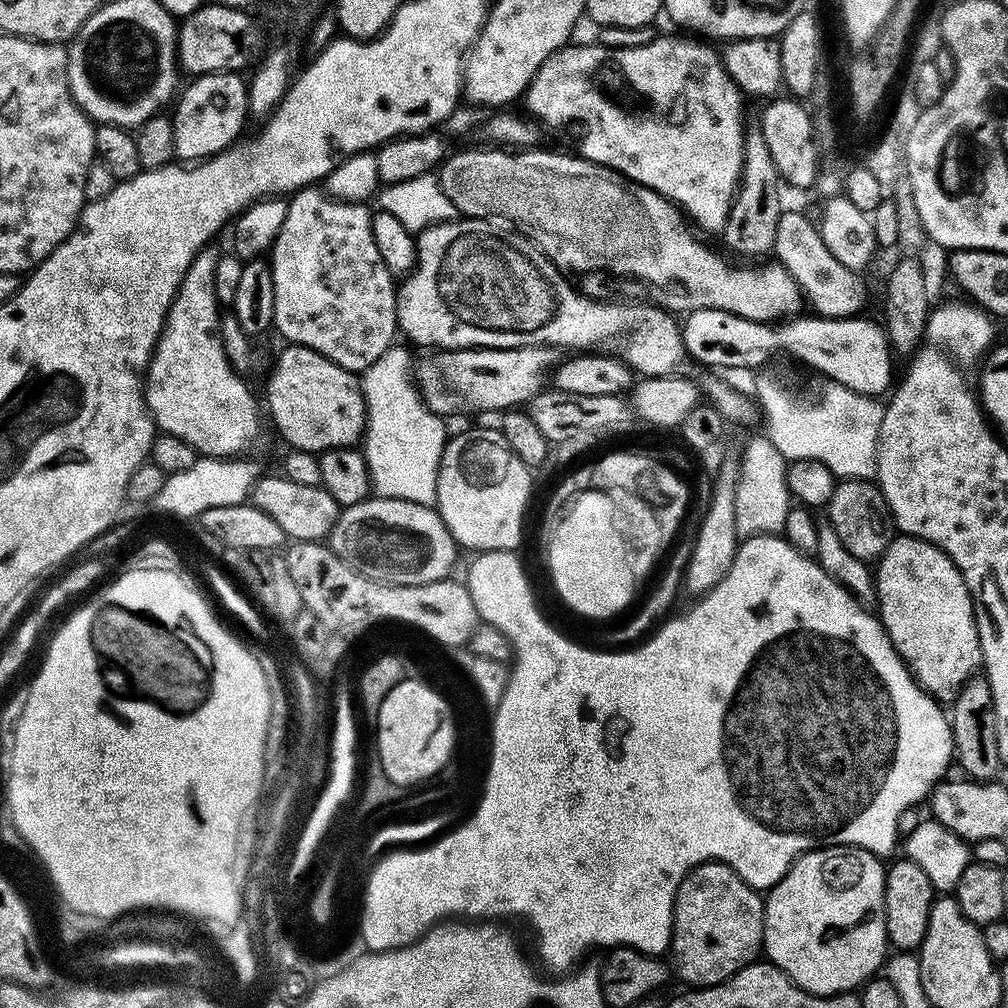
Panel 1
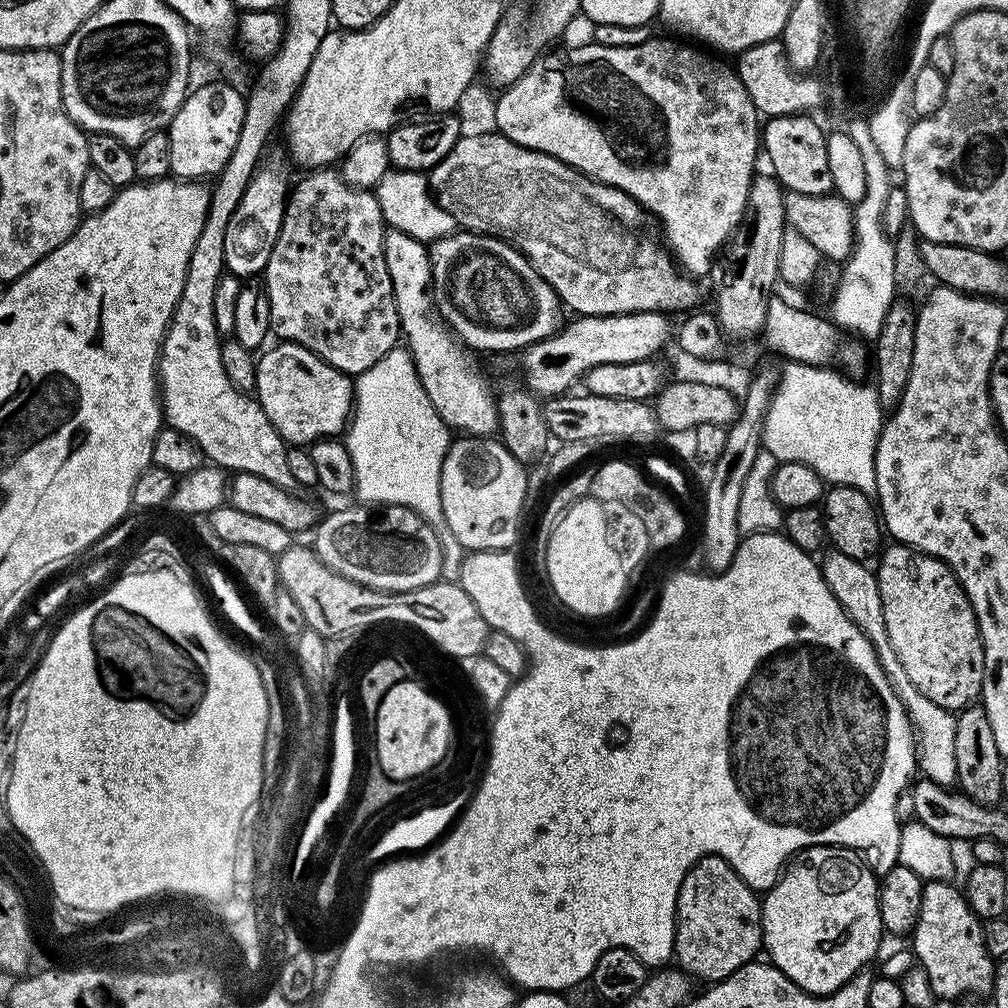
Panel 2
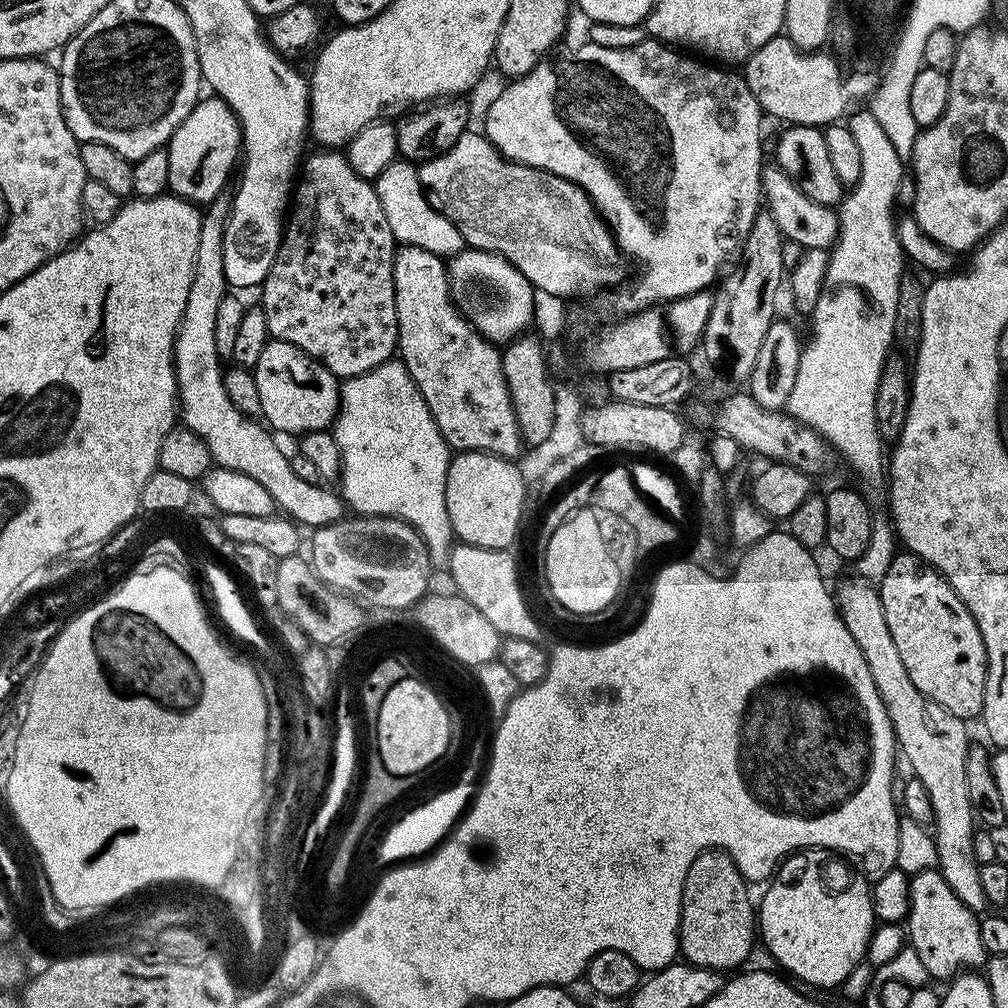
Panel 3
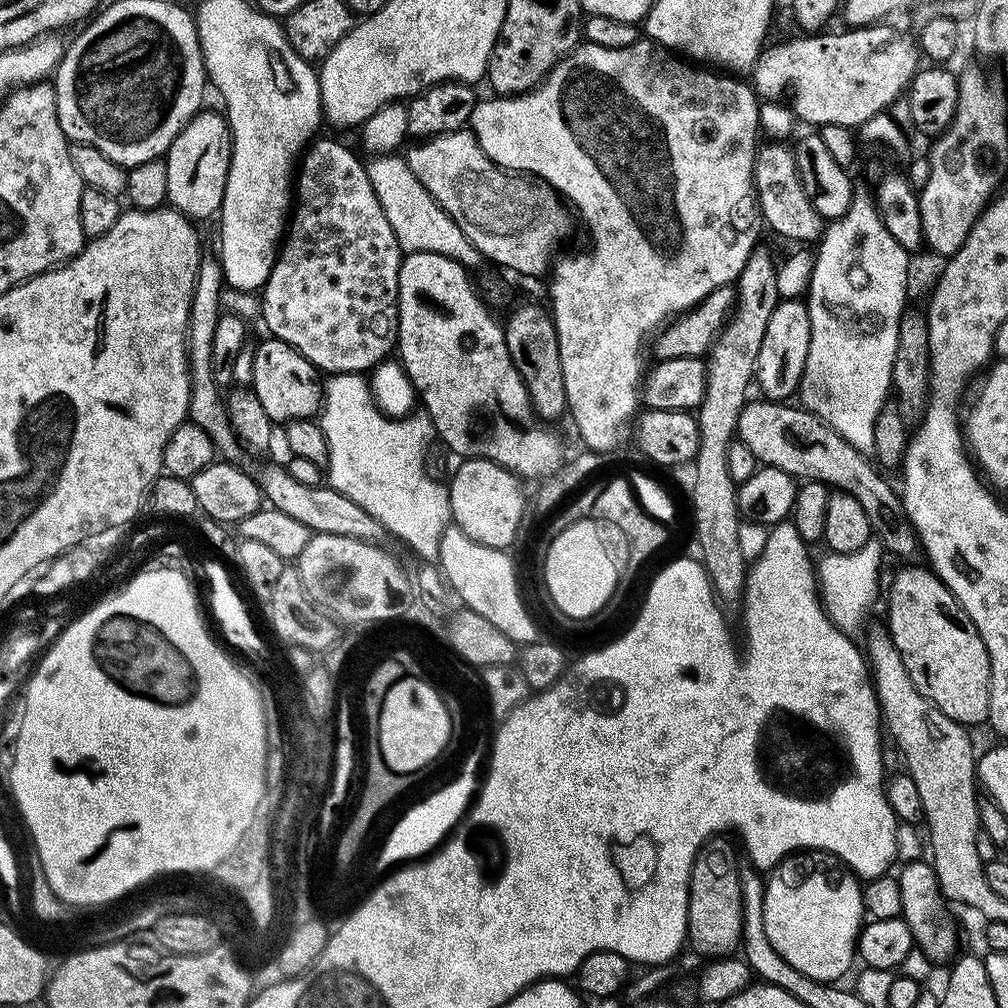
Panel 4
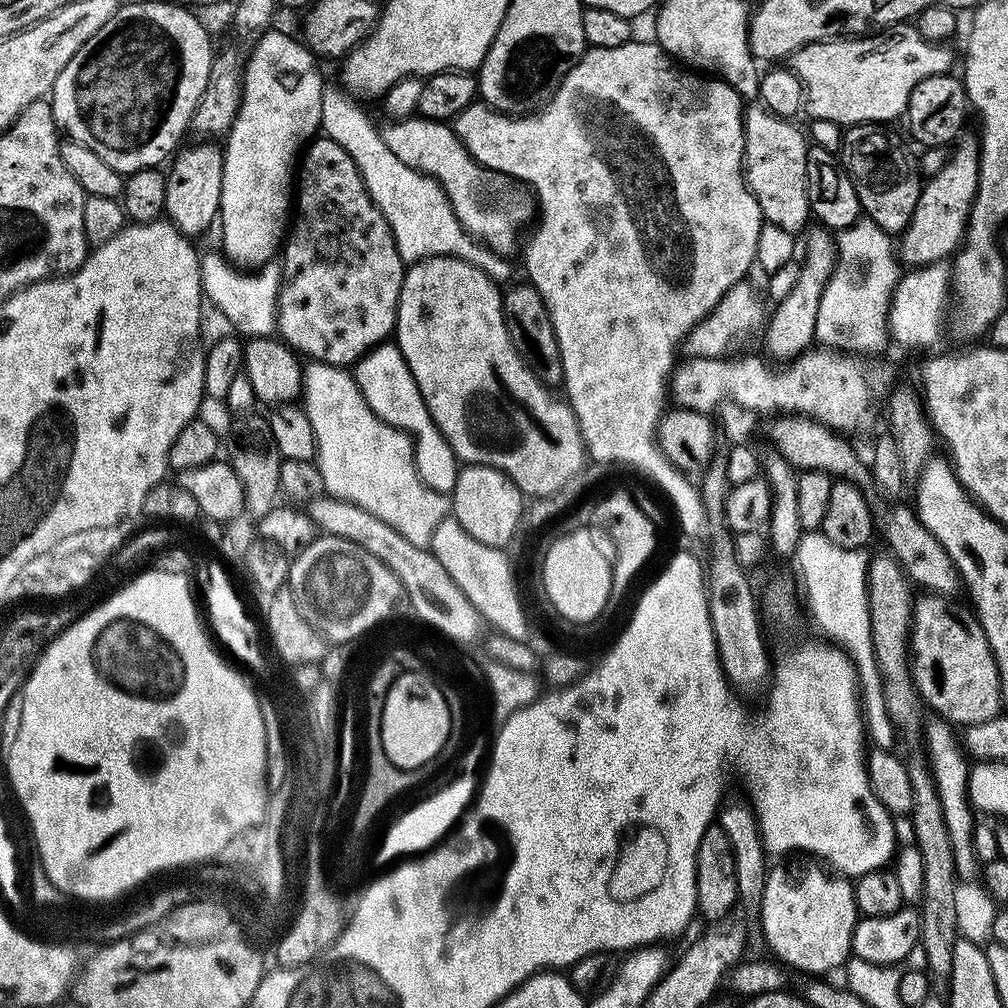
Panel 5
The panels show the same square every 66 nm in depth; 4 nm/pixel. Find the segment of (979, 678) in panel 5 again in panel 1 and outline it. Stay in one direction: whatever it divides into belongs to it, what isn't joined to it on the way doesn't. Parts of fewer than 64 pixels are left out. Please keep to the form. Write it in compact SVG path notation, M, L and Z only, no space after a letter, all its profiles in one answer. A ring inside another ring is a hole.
M896 534L875 561L874 579L874 600L880 603L887 643L929 696L937 702L952 702L982 664L972 593L960 577L956 563L928 540Z

